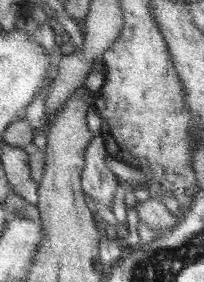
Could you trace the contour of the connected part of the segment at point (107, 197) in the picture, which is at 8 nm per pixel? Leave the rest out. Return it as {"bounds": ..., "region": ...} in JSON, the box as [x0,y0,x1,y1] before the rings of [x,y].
{"bounds":[81,136,119,208],"region":[[[103,136],[94,137],[85,147],[85,167],[81,171],[82,191],[92,200],[105,207],[113,208],[114,195],[119,179],[105,165],[107,149]]]}

